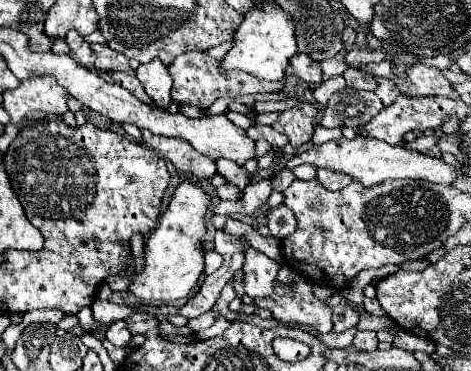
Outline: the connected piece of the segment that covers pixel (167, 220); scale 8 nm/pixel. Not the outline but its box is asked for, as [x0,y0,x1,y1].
[128,181,208,303]

